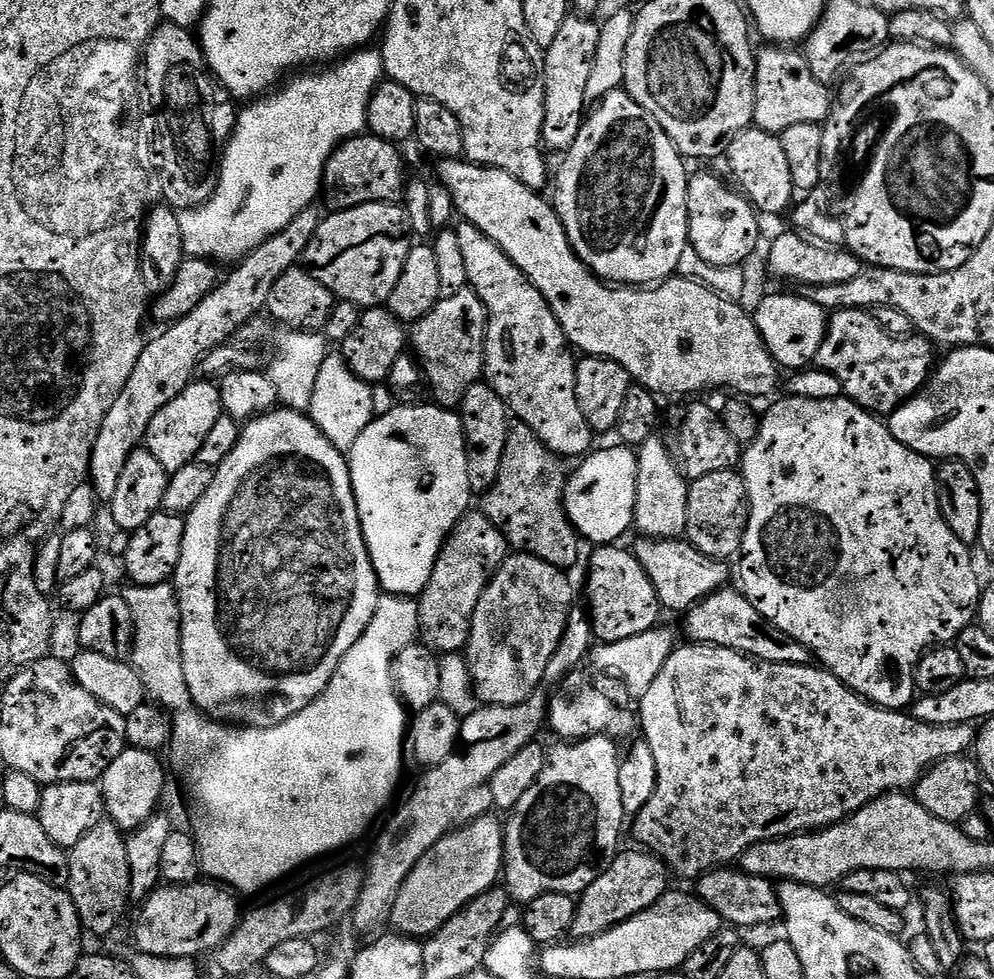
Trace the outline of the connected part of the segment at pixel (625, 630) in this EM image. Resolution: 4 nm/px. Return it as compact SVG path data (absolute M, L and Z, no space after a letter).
M600 546L595 549L592 561L588 564L588 604L587 611L592 618L592 635L601 644L620 642L622 639L633 638L634 635L644 634L661 623L660 599L654 590L654 582L642 570L635 551L628 552L624 546Z

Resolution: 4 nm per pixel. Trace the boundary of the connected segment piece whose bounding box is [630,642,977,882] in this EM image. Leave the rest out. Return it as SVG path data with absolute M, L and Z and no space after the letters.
M684 642L676 646L669 654L669 660L658 678L650 685L644 697L638 700L638 728L642 738L654 753L654 762L658 765L658 786L654 798L642 808L631 821L630 832L636 835L641 849L660 857L673 873L676 872L684 880L695 882L705 876L713 868L732 866L739 861L746 850L755 844L767 840L783 840L785 836L799 836L813 830L829 828L831 824L839 824L849 816L862 810L871 800L887 796L890 792L904 792L915 789L921 779L944 759L963 757L976 743L977 729L971 724L958 726L930 726L918 722L904 710L879 708L869 704L863 696L851 692L845 684L832 672L823 667L806 664L775 664L758 660L755 656L746 656L743 652L735 652L713 644Z

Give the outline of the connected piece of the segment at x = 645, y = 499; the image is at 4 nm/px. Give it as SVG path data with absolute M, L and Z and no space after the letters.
M658 438L645 441L638 448L638 494L636 495L635 531L654 540L675 540L686 533L688 486L673 449Z

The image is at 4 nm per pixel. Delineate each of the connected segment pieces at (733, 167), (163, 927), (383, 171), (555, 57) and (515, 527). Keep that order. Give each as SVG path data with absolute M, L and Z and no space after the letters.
M755 126L746 127L728 141L727 160L728 168L732 171L733 178L736 179L735 187L761 217L780 216L784 211L787 213L793 207L792 196L795 197L797 191L779 135L767 133L766 130Z
M216 882L169 884L157 888L139 905L136 929L132 932L136 939L135 951L179 960L211 953L230 936L241 918L242 907L235 898L227 887Z
M361 134L345 140L333 150L324 167L322 200L324 196L332 210L399 201L406 181L400 151L397 145L371 134Z
M569 14L566 22L562 22L562 30L558 30L554 42L544 52L544 121L540 135L543 147L549 153L563 153L574 142L574 138L578 138L578 130L586 115L586 81L590 78L590 66L594 62L594 50L598 48L599 37L600 24L597 21Z
M519 422L509 423L506 450L498 478L489 492L483 493L482 511L506 538L509 549L517 553L542 558L550 566L572 570L580 560L582 537L568 520L564 509L566 471L561 457L547 448L530 430Z

